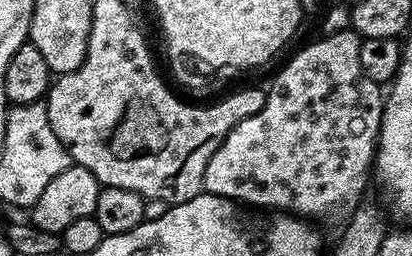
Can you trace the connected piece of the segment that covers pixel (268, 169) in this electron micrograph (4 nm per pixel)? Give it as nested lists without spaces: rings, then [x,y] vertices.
[[[351,30],[342,32],[328,32],[324,34],[321,40],[316,40],[313,44],[308,44],[276,77],[272,80],[272,85],[267,85],[266,91],[268,97],[264,103],[264,108],[258,110],[250,118],[238,122],[226,134],[226,138],[214,150],[210,162],[206,162],[206,174],[204,175],[203,191],[214,194],[215,196],[224,196],[228,200],[235,200],[244,206],[255,206],[260,210],[279,210],[284,214],[295,214],[300,218],[312,218],[308,216],[320,216],[323,212],[328,212],[331,208],[340,208],[343,204],[355,205],[356,199],[360,196],[364,184],[360,179],[364,175],[369,175],[370,169],[374,164],[376,154],[376,145],[380,138],[380,120],[384,116],[385,97],[382,95],[381,85],[374,83],[362,70],[362,58],[360,57],[361,37],[357,36]]]

